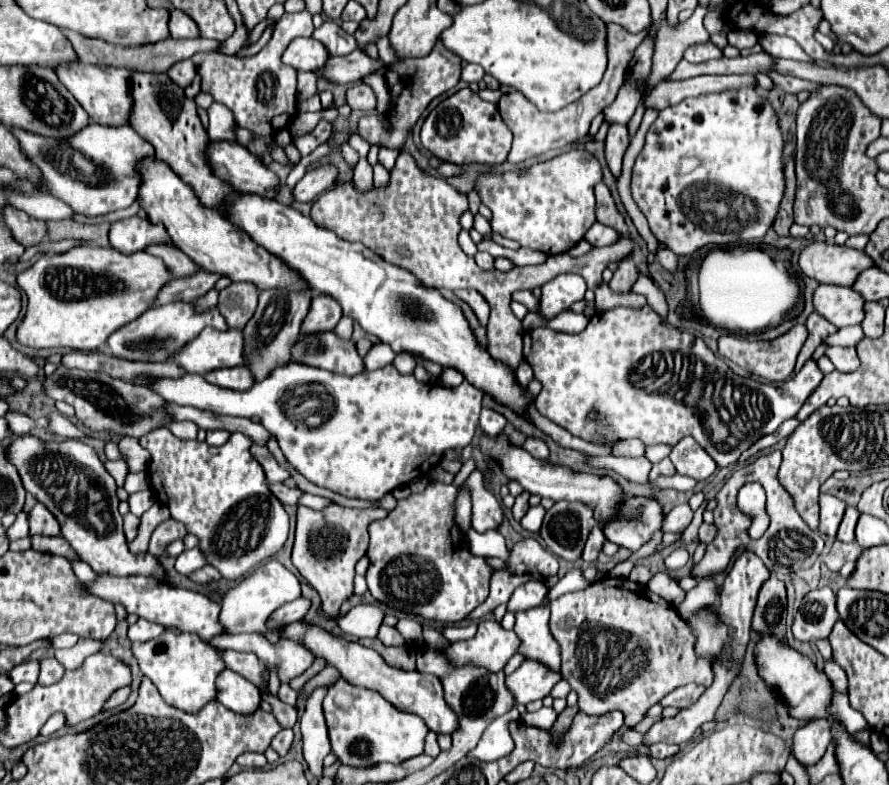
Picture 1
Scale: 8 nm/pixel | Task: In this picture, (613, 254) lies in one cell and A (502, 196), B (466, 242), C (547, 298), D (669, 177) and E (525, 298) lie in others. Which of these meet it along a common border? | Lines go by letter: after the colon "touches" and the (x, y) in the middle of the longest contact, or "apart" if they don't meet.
A: touches (557, 254)
B: touches (460, 246)
C: touches (566, 273)
D: apart
E: touches (519, 290)

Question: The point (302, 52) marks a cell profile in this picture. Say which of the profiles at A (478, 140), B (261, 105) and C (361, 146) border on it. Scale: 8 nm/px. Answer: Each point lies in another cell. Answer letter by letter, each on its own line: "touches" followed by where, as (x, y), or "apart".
A: apart
B: touches (286, 47)
C: apart

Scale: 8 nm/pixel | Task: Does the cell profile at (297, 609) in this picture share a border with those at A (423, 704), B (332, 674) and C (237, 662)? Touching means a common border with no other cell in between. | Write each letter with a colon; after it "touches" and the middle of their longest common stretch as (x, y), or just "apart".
A: touches (287, 623)
B: apart
C: apart

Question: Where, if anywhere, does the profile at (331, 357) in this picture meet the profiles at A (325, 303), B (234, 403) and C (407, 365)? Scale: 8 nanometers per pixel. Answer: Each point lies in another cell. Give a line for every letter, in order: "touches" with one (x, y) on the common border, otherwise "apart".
A: touches (317, 332)
B: touches (327, 370)
C: apart

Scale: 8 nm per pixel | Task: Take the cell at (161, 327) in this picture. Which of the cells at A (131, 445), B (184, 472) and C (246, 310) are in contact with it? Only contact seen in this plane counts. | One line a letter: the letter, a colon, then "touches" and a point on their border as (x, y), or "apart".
A: apart
B: apart
C: touches (222, 316)

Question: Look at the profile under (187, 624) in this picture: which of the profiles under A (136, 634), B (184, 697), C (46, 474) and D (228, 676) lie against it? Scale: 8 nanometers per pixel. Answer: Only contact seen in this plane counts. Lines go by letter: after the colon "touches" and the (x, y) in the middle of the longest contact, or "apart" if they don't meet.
A: touches (153, 622)
B: touches (188, 632)
C: touches (133, 574)
D: apart

